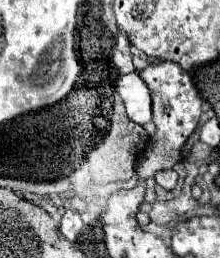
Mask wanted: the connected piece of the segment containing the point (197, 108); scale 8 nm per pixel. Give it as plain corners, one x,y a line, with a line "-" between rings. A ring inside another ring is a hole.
161,61
155,65
149,65
147,69
139,71
139,77
147,83
151,97
153,97
153,123
156,133
150,138
142,155
138,159
136,171
139,177
139,185
143,185
149,177
153,177
161,169
171,169
177,161
183,159
181,149
199,125
201,113
203,113
203,99
199,91
193,85
191,75
181,69
179,65
171,61

